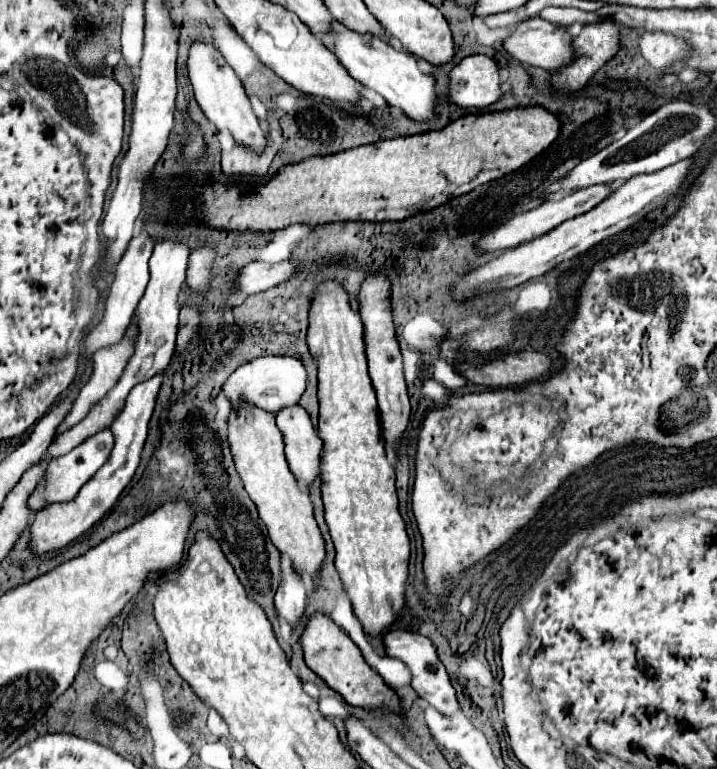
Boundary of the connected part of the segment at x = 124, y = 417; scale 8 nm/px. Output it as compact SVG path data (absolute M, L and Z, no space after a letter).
M155 374L151 380L137 384L129 392L123 410L111 424L111 432L115 432L115 448L111 450L107 464L81 488L81 492L75 496L75 500L69 500L63 504L49 504L47 508L43 508L35 514L35 520L31 524L31 538L29 538L29 552L33 556L45 556L49 552L57 552L57 550L69 546L79 536L87 534L97 522L101 522L105 518L105 514L109 514L109 510L115 506L119 494L131 482L135 468L139 466L139 454L147 440L149 420L153 416L155 400L161 390L161 384L163 384L163 374Z

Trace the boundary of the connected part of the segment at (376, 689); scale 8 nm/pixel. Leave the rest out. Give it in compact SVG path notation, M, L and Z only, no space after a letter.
M323 614L311 616L311 620L301 636L301 646L305 652L307 666L319 678L323 678L329 684L329 688L339 692L347 700L347 704L365 708L365 710L389 708L393 712L401 712L401 698L395 694L395 690L391 690L383 682L383 678L375 670L371 670L371 666L365 662L361 650L357 648L357 644L353 644L353 640L347 634L343 634L331 618L327 618Z

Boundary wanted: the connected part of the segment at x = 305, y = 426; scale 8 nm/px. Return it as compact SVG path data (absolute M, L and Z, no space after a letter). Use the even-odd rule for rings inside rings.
M301 406L283 408L277 414L277 424L279 430L283 432L289 468L297 482L309 488L321 476L323 440L313 428L309 414Z

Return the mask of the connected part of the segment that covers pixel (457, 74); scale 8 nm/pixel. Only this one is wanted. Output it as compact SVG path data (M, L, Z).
M483 54L467 56L451 70L449 100L463 108L485 108L503 96L499 64Z

